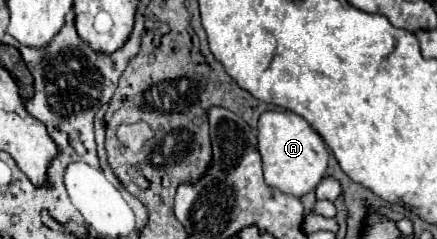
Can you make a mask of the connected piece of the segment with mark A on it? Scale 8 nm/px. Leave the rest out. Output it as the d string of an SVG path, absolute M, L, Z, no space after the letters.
M266 111L258 123L258 151L264 163L264 179L286 195L302 197L316 189L328 167L328 149L322 137L292 111Z

